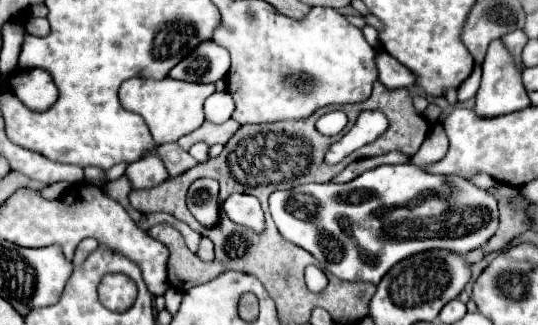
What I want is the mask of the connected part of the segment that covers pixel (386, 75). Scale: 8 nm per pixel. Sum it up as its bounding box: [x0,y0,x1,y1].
[377,50,417,90]

